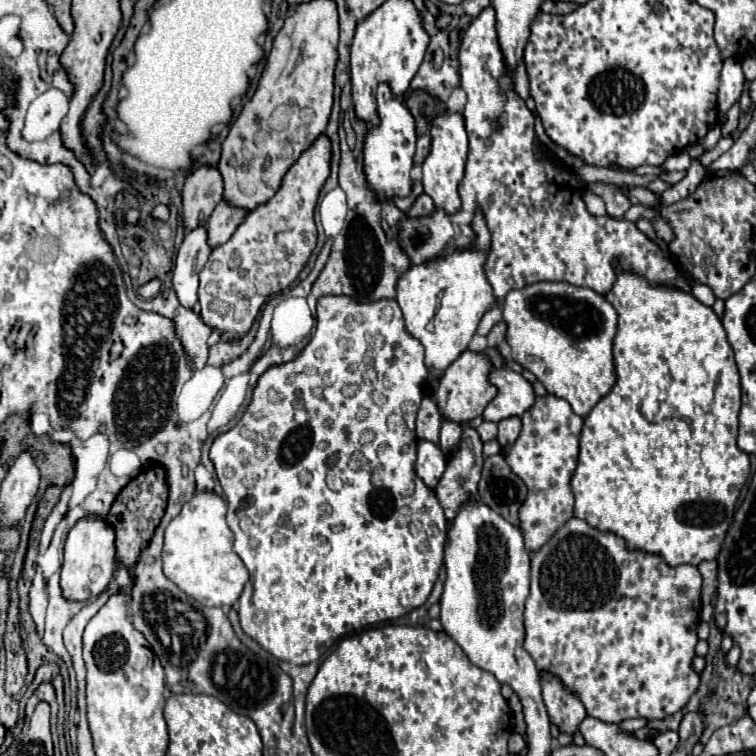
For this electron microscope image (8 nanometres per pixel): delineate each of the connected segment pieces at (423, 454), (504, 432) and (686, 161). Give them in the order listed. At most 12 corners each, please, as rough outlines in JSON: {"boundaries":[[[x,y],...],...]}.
{"boundaries":[[[418,440],[416,474],[434,488],[446,456],[438,444]],[[518,416],[498,422],[498,442],[506,452],[516,442],[522,424]],[[686,152],[664,160],[664,170],[688,170],[692,158]]]}

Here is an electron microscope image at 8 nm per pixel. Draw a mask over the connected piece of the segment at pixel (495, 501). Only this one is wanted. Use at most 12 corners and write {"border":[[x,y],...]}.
{"border":[[502,454],[488,456],[478,500],[518,526],[524,482]]}

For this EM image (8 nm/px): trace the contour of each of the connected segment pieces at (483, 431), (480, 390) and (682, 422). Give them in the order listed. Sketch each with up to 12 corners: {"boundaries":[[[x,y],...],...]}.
{"boundaries":[[[482,422],[476,432],[480,438],[494,440],[496,438],[496,424]],[[464,350],[434,392],[442,420],[474,420],[494,398],[490,360]],[[618,274],[574,516],[714,560],[750,476],[726,330]]]}

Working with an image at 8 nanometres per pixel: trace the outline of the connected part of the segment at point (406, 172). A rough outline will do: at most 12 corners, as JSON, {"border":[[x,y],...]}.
{"border":[[378,86],[380,126],[364,142],[364,172],[380,200],[412,190],[416,126]]}

